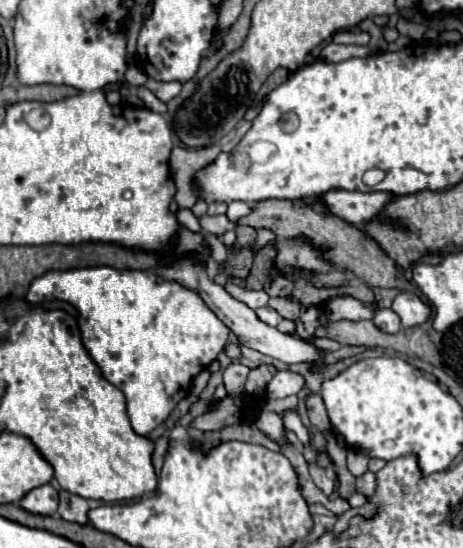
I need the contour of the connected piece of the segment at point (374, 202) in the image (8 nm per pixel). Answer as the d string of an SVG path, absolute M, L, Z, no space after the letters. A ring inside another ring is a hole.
M330 190L320 196L320 202L330 210L330 214L354 224L364 226L372 220L390 200L392 196L386 192L344 192L344 190Z

